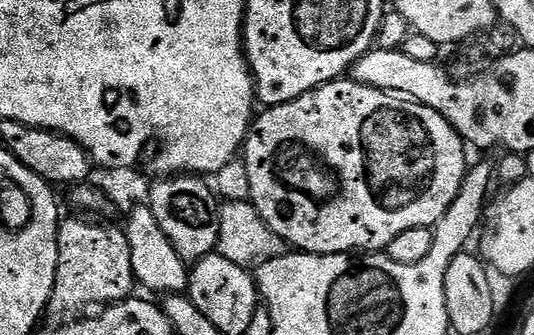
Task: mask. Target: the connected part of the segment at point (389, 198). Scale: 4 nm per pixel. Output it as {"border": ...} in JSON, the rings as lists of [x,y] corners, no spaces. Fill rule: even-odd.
{"border":[[[337,80],[334,82],[328,82],[325,86],[318,86],[308,94],[298,96],[298,100],[290,100],[286,104],[281,106],[273,106],[263,111],[265,114],[259,115],[258,121],[253,125],[250,131],[250,137],[243,147],[242,158],[246,163],[249,170],[254,172],[254,190],[258,195],[260,194],[260,202],[258,201],[258,209],[260,215],[264,217],[272,228],[280,236],[284,238],[285,243],[288,243],[291,247],[294,247],[297,251],[306,254],[351,254],[353,252],[380,252],[394,240],[394,236],[402,236],[402,232],[406,232],[410,228],[415,226],[427,226],[429,228],[435,227],[445,216],[448,215],[448,209],[450,204],[454,204],[454,200],[458,196],[460,189],[464,184],[464,177],[470,169],[470,161],[468,162],[469,151],[466,149],[466,143],[461,138],[460,133],[449,124],[438,112],[434,112],[434,108],[430,108],[426,104],[422,104],[418,100],[414,100],[414,96],[410,96],[406,92],[390,92],[389,90],[379,90],[378,88],[370,88],[366,84],[355,80]]]}

